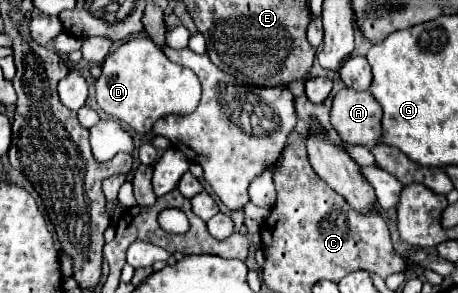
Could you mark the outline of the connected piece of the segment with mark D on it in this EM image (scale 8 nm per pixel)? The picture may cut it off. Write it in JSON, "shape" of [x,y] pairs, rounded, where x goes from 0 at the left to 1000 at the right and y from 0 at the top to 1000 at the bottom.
{"shape":[[[293,126],[258,154],[218,229],[223,256],[205,283],[218,372],[271,413],[306,461],[328,454],[349,399],[371,386],[415,386],[437,345],[437,276],[428,249],[376,215],[328,126]]]}

